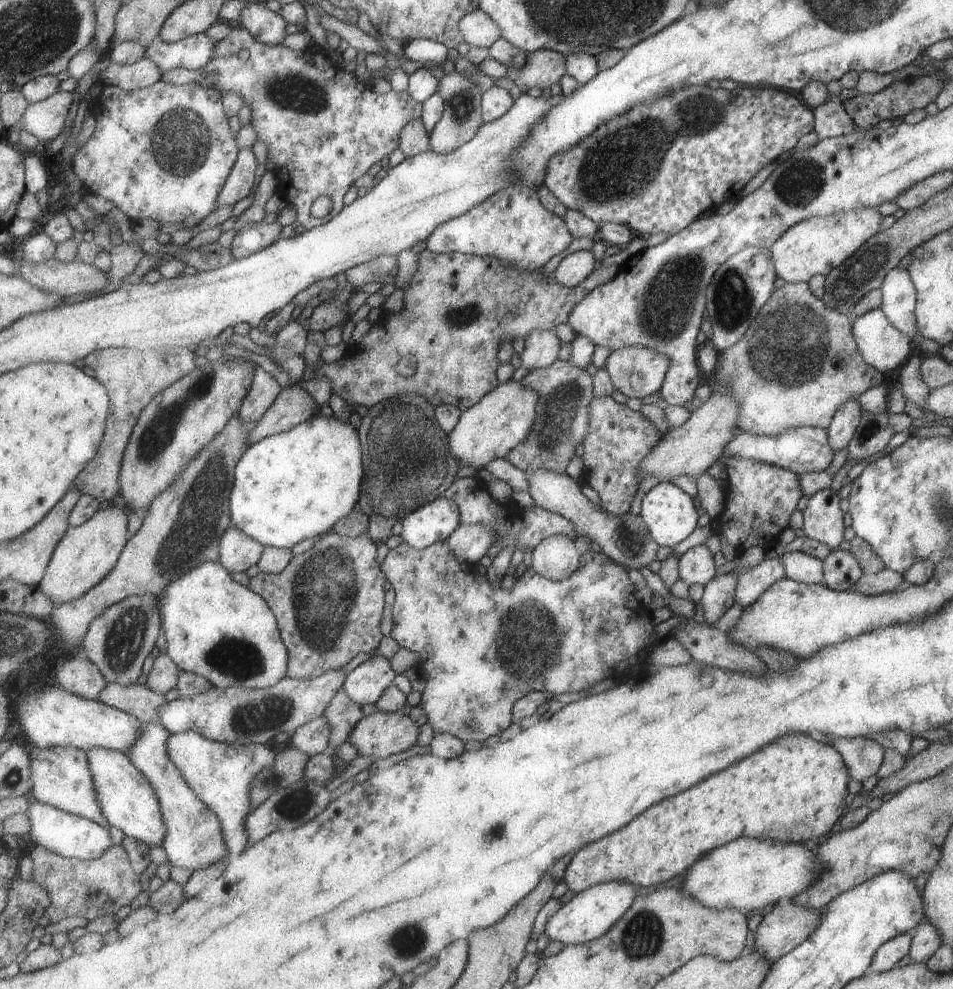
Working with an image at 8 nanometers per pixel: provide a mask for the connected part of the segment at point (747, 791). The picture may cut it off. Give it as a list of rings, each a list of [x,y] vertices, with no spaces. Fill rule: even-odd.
[[[806,734],[780,736],[762,750],[756,750],[730,768],[712,774],[686,792],[680,792],[674,798],[650,806],[646,814],[640,814],[634,822],[630,822],[630,826],[624,826],[622,830],[584,846],[572,858],[564,880],[576,894],[591,886],[612,881],[632,883],[636,888],[654,886],[684,874],[690,866],[698,862],[702,854],[740,836],[772,838],[783,843],[814,844],[818,838],[826,836],[836,820],[848,810],[846,796],[849,780],[842,755],[832,746],[812,740]]]

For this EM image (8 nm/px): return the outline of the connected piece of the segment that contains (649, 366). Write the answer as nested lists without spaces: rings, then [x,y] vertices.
[[[640,345],[612,351],[604,366],[615,389],[641,399],[661,390],[668,367],[666,355]]]

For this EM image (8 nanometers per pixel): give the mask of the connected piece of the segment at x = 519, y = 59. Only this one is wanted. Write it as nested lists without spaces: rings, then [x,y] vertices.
[[[518,48],[519,53],[507,66],[507,76],[524,91],[538,86],[546,92],[569,74],[569,58],[560,51],[542,49],[536,52]]]

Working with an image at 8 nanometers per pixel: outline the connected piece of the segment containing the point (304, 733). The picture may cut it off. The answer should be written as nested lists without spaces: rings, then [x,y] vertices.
[[[324,715],[301,726],[291,736],[291,745],[298,747],[311,757],[328,753],[333,737],[333,726],[329,718]]]

